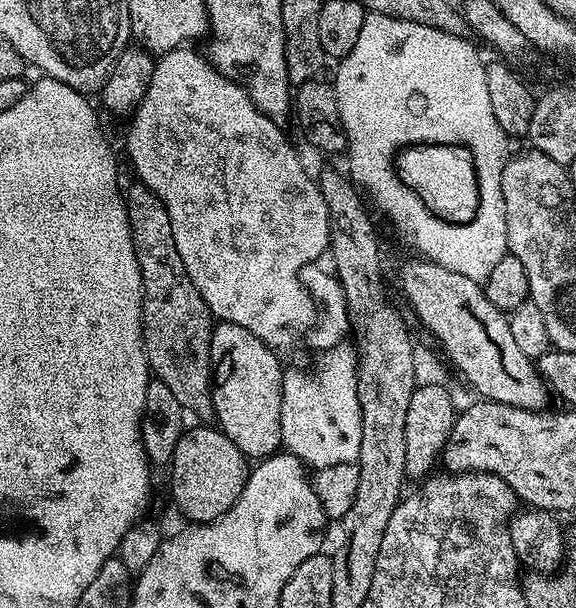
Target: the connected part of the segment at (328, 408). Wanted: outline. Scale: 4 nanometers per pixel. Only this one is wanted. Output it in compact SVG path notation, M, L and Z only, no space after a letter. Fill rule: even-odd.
M349 343L337 344L335 348L325 349L309 376L306 372L282 373L282 401L280 402L280 434L285 451L300 458L307 469L336 466L340 462L355 463L360 454L360 398L358 397L358 353Z

